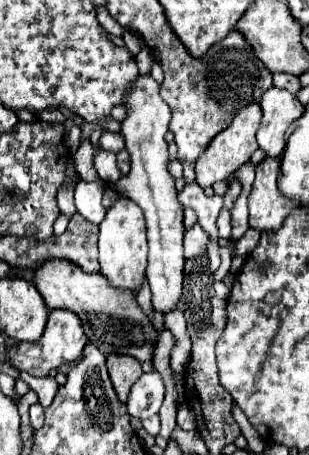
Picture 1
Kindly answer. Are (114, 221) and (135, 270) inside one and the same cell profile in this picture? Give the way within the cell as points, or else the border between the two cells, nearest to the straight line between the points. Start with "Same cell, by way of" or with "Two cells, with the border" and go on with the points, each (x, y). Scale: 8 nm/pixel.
Same cell, by way of (121, 246)

